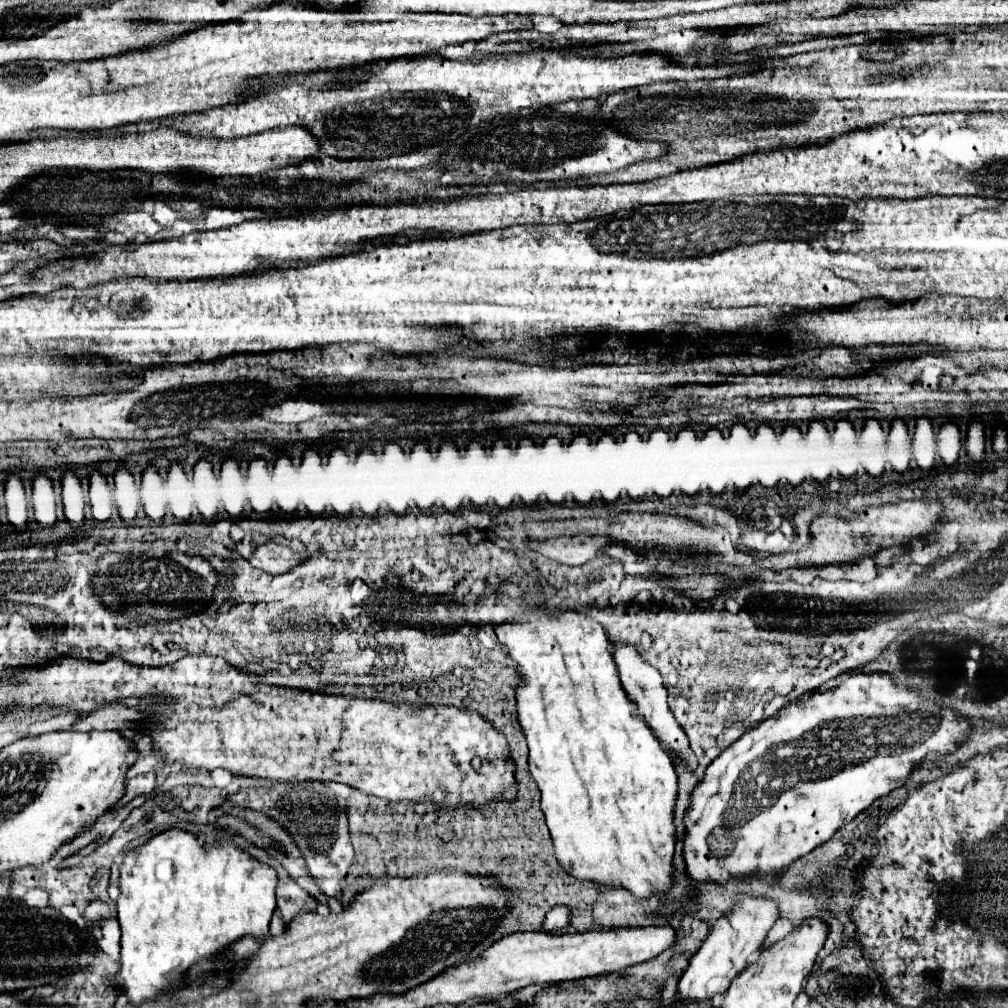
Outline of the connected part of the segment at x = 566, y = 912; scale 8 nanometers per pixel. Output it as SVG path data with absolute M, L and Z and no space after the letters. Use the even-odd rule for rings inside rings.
M556 905L544 919L544 929L546 931L562 931L570 925L570 917L572 917L572 911L566 907L566 905Z

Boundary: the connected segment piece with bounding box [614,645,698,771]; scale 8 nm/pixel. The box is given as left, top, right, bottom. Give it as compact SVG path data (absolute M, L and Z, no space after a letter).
M628 645L614 647L614 661L616 661L618 673L620 673L620 681L622 681L622 687L624 687L626 695L628 695L628 699L632 703L636 703L640 717L648 723L648 727L652 729L652 733L660 739L660 745L672 757L680 757L690 771L696 771L696 767L698 767L696 755L690 751L690 743L686 739L686 733L682 731L682 727L678 725L678 721L674 719L674 715L668 709L668 703L666 703L666 695L668 693L666 693L666 689L662 685L660 673L654 667L646 665L646 661L638 655L638 651L634 647L628 647Z

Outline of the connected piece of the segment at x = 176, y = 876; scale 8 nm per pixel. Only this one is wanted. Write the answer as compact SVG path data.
M184 829L158 833L144 845L128 851L120 865L120 895L116 899L116 919L122 929L120 977L128 999L146 1001L162 995L168 985L184 979L188 967L202 959L216 957L232 941L244 935L264 939L268 935L270 917L276 909L276 883L276 869L254 859L236 843L200 843L194 833Z

